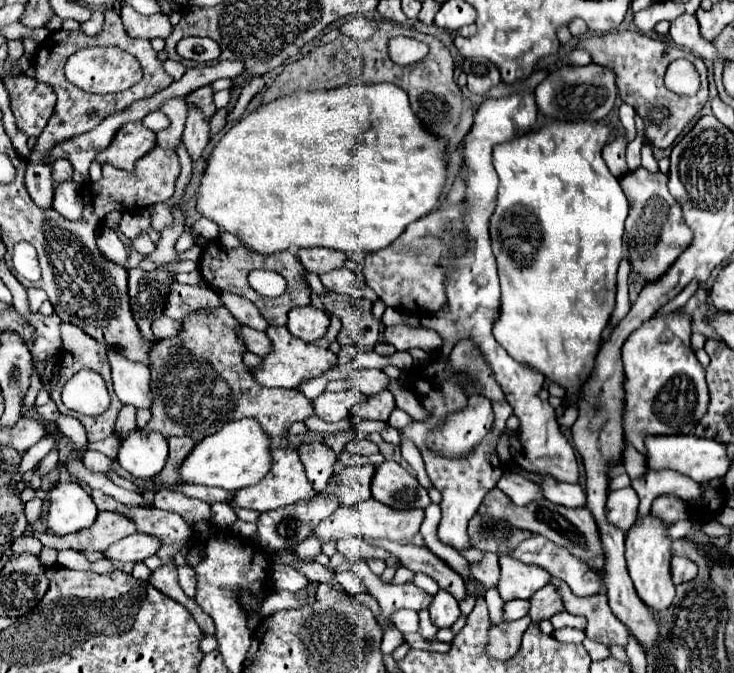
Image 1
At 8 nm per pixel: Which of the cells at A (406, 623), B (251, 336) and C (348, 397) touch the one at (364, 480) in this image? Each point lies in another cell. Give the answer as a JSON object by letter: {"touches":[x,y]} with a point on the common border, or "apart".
{"A":"apart","B":"apart","C":"apart"}

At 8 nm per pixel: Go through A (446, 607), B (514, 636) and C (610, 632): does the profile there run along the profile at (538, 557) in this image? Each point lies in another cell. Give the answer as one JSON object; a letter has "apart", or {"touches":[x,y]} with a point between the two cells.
{"A":"apart","B":"apart","C":{"touches":[572,590]}}

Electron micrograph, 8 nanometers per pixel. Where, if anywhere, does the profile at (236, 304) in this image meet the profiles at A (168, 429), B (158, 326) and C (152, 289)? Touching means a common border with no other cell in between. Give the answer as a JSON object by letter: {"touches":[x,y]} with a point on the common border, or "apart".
{"A":{"touches":[230,313]},"B":"apart","C":"apart"}

